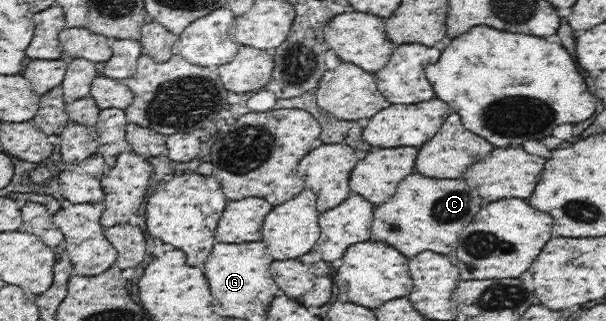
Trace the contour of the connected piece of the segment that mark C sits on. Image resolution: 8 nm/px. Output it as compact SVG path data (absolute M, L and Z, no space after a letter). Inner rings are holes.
M425 175L405 177L395 195L375 206L370 240L395 247L408 258L422 251L448 255L457 243L459 233L473 221L481 209L481 197L467 187L463 179L435 179Z

